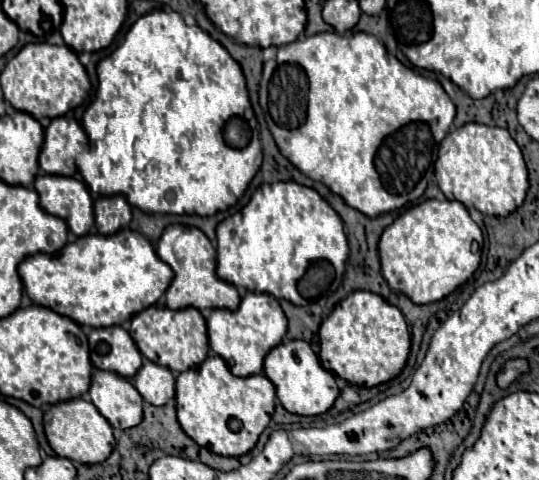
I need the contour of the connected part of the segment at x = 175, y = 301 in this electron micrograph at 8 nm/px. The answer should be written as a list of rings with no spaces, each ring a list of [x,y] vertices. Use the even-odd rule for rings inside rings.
[[[186,225],[166,227],[158,245],[156,245],[156,253],[174,271],[174,279],[164,295],[168,309],[196,307],[200,311],[204,311],[204,309],[234,311],[238,307],[240,295],[232,283],[218,279],[218,275],[216,275],[216,249],[212,247],[208,237],[198,227],[186,227]]]

